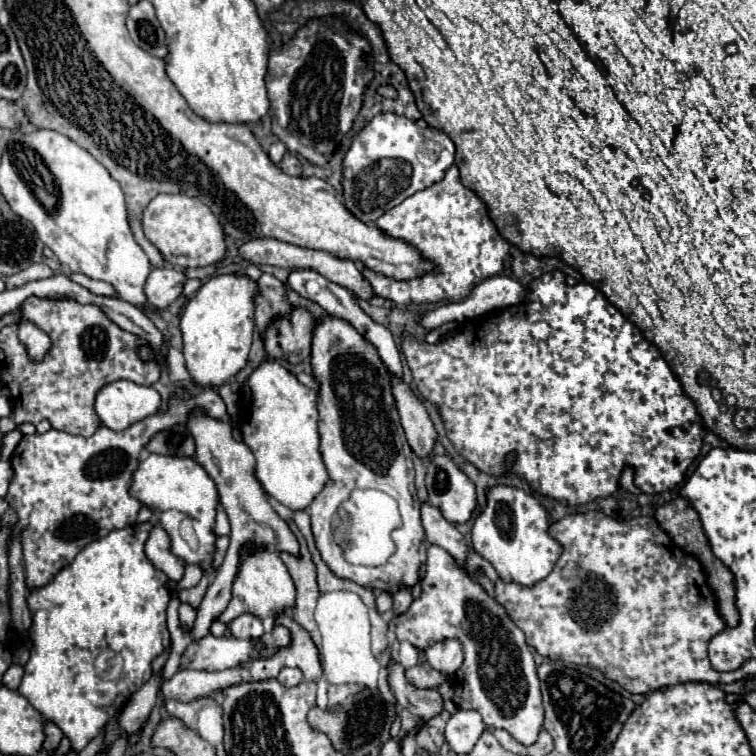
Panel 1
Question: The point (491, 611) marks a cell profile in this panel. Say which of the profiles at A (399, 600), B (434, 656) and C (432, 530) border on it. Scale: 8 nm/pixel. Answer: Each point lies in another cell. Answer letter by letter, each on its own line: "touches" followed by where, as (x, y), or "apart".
A: touches (403, 612)
B: touches (461, 646)
C: touches (448, 552)

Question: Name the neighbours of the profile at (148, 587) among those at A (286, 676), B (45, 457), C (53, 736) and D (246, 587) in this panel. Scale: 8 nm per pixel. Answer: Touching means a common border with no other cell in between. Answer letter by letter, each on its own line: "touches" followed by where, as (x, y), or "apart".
A: apart
B: touches (80, 551)
C: touches (57, 726)
D: apart

